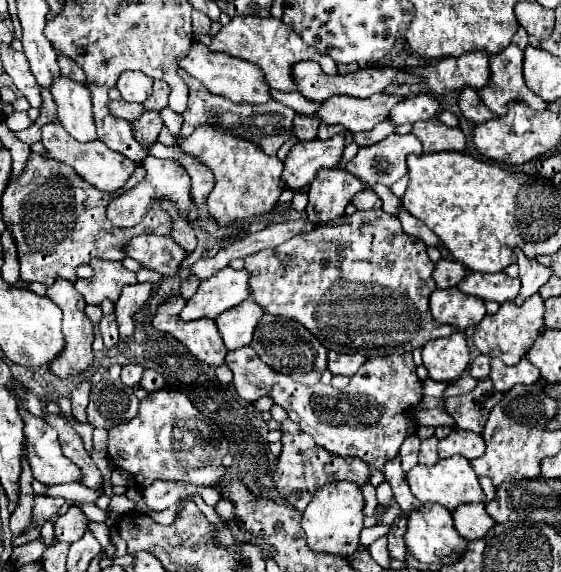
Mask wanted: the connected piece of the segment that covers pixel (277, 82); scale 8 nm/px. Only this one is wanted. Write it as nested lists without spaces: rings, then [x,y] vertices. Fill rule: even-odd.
[[[235,17],[235,19],[231,19],[229,25],[225,25],[213,37],[209,49],[259,65],[265,71],[265,79],[269,81],[269,85],[279,91],[295,91],[297,89],[297,81],[293,77],[293,65],[299,61],[313,59],[313,61],[321,63],[323,71],[327,71],[331,75],[339,73],[337,61],[333,61],[329,55],[321,55],[317,49],[305,45],[301,41],[301,37],[297,33],[293,33],[291,27],[283,25],[279,19],[273,19],[273,17]]]

